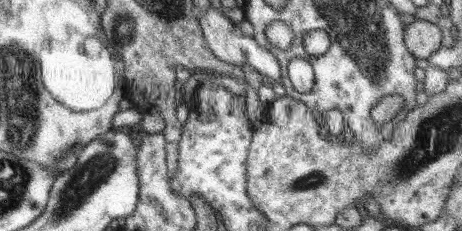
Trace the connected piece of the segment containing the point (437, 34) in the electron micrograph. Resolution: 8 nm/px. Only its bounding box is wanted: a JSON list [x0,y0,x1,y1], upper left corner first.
[401,19,441,59]

